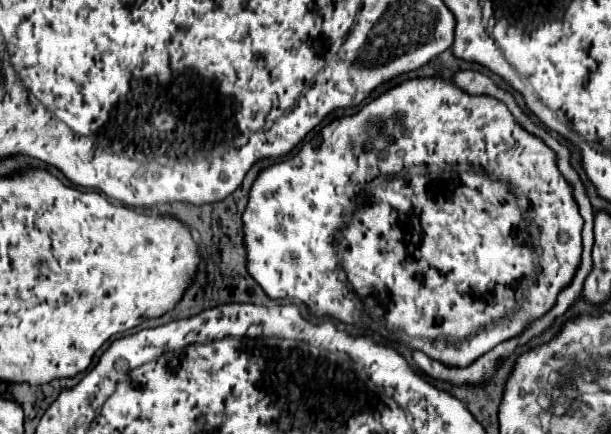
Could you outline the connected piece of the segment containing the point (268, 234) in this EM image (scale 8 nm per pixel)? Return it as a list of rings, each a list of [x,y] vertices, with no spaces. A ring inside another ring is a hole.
[[[438,75],[406,79],[400,85],[394,85],[376,99],[372,99],[358,113],[338,117],[326,127],[322,127],[320,133],[314,135],[310,141],[306,141],[292,159],[268,165],[258,173],[250,189],[248,205],[242,213],[244,249],[248,255],[246,271],[270,299],[300,301],[302,305],[308,307],[312,315],[317,317],[326,315],[342,323],[357,325],[359,328],[364,324],[375,333],[380,333],[384,339],[402,343],[410,351],[422,351],[430,359],[440,361],[442,365],[464,368],[480,355],[494,349],[498,343],[522,335],[532,321],[536,321],[554,307],[558,293],[572,283],[582,259],[580,233],[584,225],[584,219],[578,211],[578,203],[572,203],[572,199],[574,199],[572,185],[558,171],[556,153],[536,135],[520,127],[502,101],[490,95],[470,95],[462,91],[452,79],[444,79]],[[522,211],[533,220],[533,225],[540,227],[540,235],[536,239],[530,237],[528,227],[526,229],[520,227]],[[536,275],[538,283],[534,283],[528,289],[520,289],[518,283],[522,279],[532,279]]]

